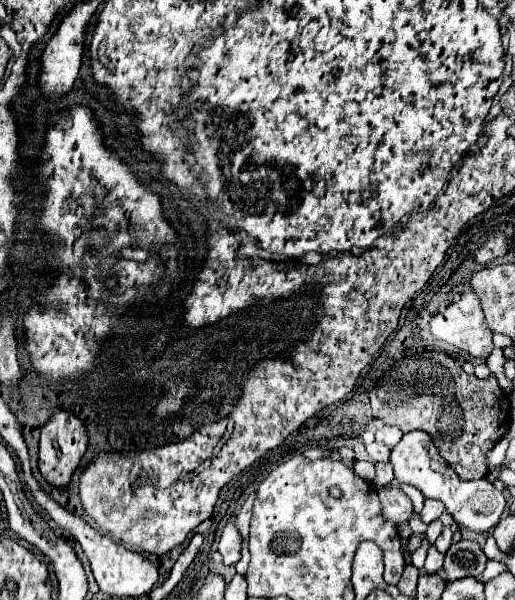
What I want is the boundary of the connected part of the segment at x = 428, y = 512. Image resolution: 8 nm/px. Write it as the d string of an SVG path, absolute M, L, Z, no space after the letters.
M425 499L425 505L423 505L423 509L421 509L421 513L419 513L419 519L423 521L423 523L431 523L431 521L435 521L435 519L439 519L439 515L445 511L445 507L443 507L443 503L437 503L435 499Z

